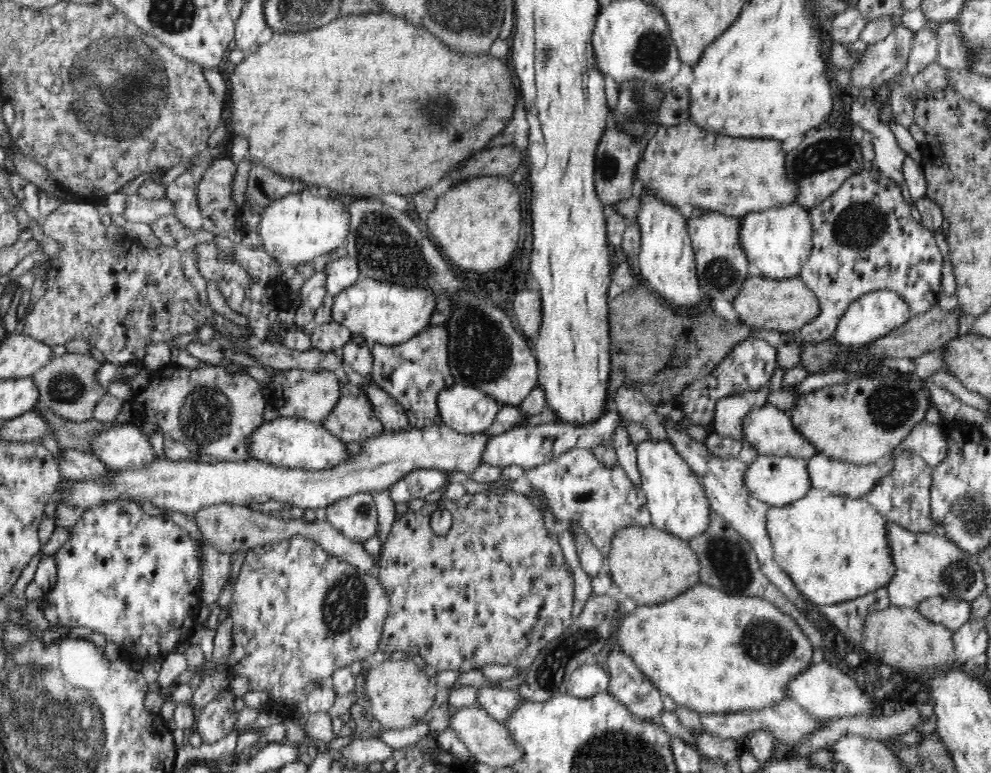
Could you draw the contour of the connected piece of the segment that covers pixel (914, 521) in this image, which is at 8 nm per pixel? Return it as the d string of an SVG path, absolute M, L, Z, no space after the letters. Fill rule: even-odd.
M899 449L891 455L891 462L892 468L888 469L888 472L871 487L871 492L866 494L868 503L886 517L887 521L896 522L908 531L915 533L940 532L938 521L934 520L933 514L930 513L930 492L933 490L934 468L928 465L917 453Z

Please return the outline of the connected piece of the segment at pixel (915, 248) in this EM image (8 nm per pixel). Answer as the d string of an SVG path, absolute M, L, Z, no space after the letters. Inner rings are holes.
M874 168L860 169L847 177L822 204L817 204L808 211L811 222L811 250L804 264L800 266L799 278L815 294L819 310L798 332L802 340L817 343L832 338L850 304L872 291L896 291L906 300L912 315L926 312L938 302L944 261L934 241L934 233L914 220L910 206L904 201L900 184L890 180L885 173Z

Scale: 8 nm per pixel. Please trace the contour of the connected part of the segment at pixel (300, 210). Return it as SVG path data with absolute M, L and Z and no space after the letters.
M306 188L273 200L260 215L257 229L263 240L262 248L279 266L301 267L316 256L324 256L346 245L350 218L344 204L340 200L322 198Z

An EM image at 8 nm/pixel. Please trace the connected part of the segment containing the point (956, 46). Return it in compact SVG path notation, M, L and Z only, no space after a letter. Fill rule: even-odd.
M954 22L942 23L936 32L938 39L937 64L946 70L967 70L967 52L964 52L964 42L959 40Z

